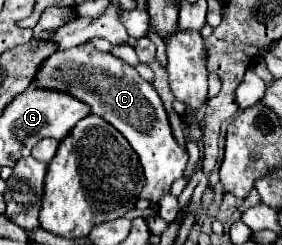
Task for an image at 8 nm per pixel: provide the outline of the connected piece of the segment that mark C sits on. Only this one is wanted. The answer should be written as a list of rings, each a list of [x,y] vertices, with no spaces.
[[[82,44],[72,50],[60,52],[60,56],[50,56],[40,66],[34,84],[76,94],[76,98],[92,106],[92,114],[102,116],[128,138],[130,146],[142,162],[146,176],[146,186],[140,198],[150,200],[154,204],[160,202],[164,194],[170,194],[172,182],[184,174],[188,166],[188,150],[176,142],[166,108],[158,92],[150,82],[144,82],[138,76],[136,68],[128,66],[120,58],[98,52],[92,44]]]

